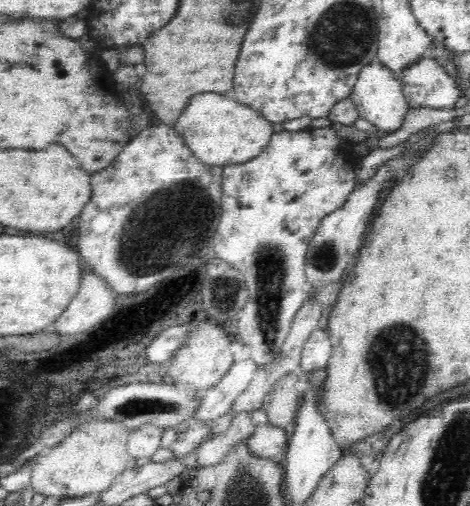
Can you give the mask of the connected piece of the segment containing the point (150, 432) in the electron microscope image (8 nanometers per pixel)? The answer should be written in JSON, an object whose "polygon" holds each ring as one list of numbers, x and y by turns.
{"polygon":[[152,422,142,424,140,428,132,430,127,440,128,454,135,459,150,458,161,447,165,428,159,428]]}

